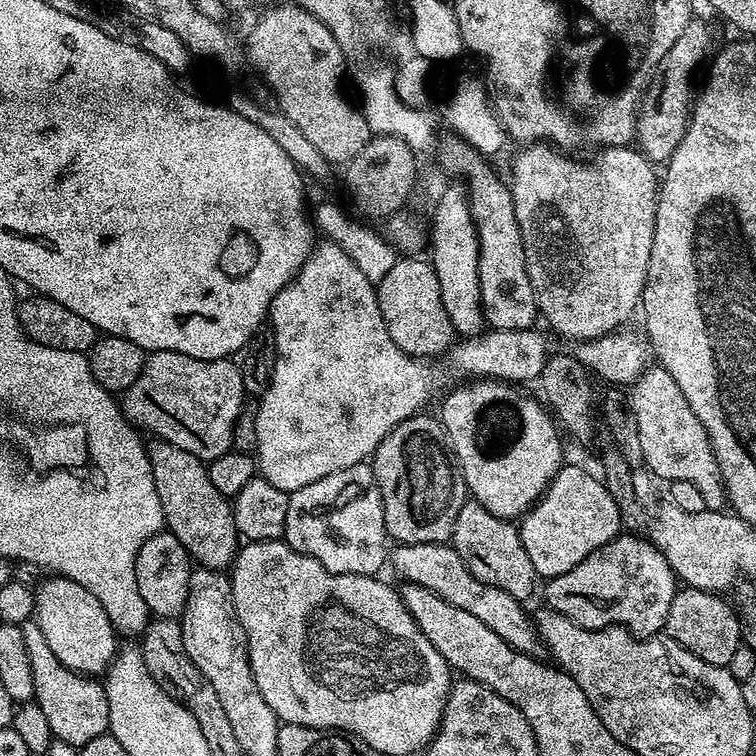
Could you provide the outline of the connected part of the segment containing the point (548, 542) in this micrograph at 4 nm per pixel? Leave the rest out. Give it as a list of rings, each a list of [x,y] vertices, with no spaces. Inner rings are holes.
[[[568,463],[557,472],[543,496],[528,509],[518,527],[522,546],[526,546],[526,554],[530,554],[530,562],[534,562],[534,570],[540,578],[551,578],[558,574],[566,574],[566,570],[574,570],[574,566],[578,566],[582,558],[594,554],[594,550],[606,546],[622,532],[619,508],[607,492],[603,480],[592,477],[586,469],[579,468],[576,464]]]

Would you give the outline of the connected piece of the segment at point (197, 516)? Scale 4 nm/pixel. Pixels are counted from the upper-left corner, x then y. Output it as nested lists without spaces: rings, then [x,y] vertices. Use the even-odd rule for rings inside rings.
[[[153,439],[148,445],[155,488],[162,502],[165,527],[187,549],[189,557],[212,571],[227,569],[240,548],[240,535],[233,518],[231,501],[210,481],[207,463],[165,440]]]

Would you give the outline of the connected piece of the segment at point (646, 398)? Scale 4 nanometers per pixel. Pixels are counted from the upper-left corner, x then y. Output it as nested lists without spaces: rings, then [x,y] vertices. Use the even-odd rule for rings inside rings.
[[[649,366],[631,385],[630,392],[630,407],[634,422],[638,422],[638,438],[642,442],[643,467],[661,476],[664,482],[694,482],[694,486],[702,490],[705,509],[723,509],[726,504],[724,481],[720,479],[712,443],[702,422],[698,422],[698,414],[690,410],[690,402],[686,402],[682,390],[678,390],[678,382],[674,382],[664,368]]]

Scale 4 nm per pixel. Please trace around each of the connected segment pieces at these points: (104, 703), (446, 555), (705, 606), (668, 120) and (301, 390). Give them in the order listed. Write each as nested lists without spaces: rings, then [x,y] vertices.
[[[35,619],[27,620],[20,625],[20,629],[22,638],[26,638],[26,652],[30,654],[30,670],[34,670],[34,703],[42,706],[42,711],[46,713],[53,737],[62,742],[70,742],[79,749],[93,738],[105,735],[109,731],[110,706],[103,683],[91,675],[75,672],[58,662]]]
[[[451,543],[442,544],[401,544],[391,549],[390,564],[396,567],[396,572],[401,576],[401,581],[426,586],[438,598],[450,602],[450,606],[458,606],[458,610],[466,610],[466,614],[474,614],[478,622],[490,626],[498,638],[510,645],[514,650],[525,652],[527,656],[539,657],[542,652],[540,636],[536,632],[533,617],[521,601],[516,600],[506,590],[498,590],[498,586],[490,586],[474,574],[470,574],[468,567],[462,562],[462,558],[456,553]]]
[[[681,587],[674,602],[670,602],[663,631],[674,642],[681,644],[690,654],[702,658],[702,662],[726,666],[734,650],[742,647],[742,621],[733,605],[724,601],[723,595],[703,592],[701,588]]]
[[[694,18],[686,26],[682,38],[678,38],[678,42],[674,42],[674,46],[666,50],[660,63],[655,65],[656,77],[652,80],[652,89],[649,90],[648,97],[645,100],[643,97],[639,105],[634,137],[635,147],[647,160],[667,162],[672,157],[672,152],[678,150],[690,119],[688,95],[692,92],[692,75],[695,74],[700,59],[707,54],[711,44],[711,32],[700,18]]]
[[[317,243],[295,278],[272,303],[270,328],[274,333],[276,365],[272,381],[256,408],[256,448],[258,472],[278,490],[294,493],[326,474],[365,463],[404,420],[421,411],[432,396],[436,372],[427,359],[408,356],[390,338],[373,284],[339,244]]]

